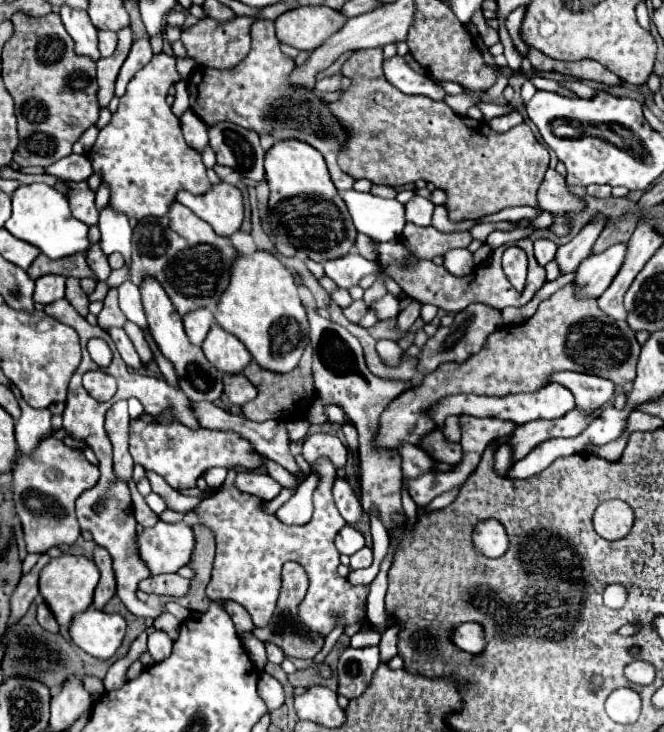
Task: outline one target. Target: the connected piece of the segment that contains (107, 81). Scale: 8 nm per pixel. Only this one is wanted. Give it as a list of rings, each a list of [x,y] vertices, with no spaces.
[[[123,28],[117,32],[119,36],[119,44],[115,48],[115,52],[109,58],[99,58],[97,60],[97,80],[99,80],[99,104],[101,106],[109,106],[109,102],[113,100],[113,90],[115,90],[115,80],[119,74],[119,68],[123,66],[133,38],[131,38],[131,30]]]

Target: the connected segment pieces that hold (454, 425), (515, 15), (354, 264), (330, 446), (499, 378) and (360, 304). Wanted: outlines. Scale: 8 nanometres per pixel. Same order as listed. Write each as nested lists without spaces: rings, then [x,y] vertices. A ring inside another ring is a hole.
[[[449,416],[445,420],[445,428],[443,428],[443,434],[447,440],[451,442],[459,442],[461,440],[461,424],[459,424],[459,418],[461,416]]]
[[[519,6],[519,8],[517,8],[515,12],[511,12],[509,18],[507,18],[507,30],[509,30],[511,38],[513,38],[513,46],[515,46],[515,48],[519,48],[519,44],[521,44],[521,38],[519,38],[517,30],[519,30],[519,26],[521,26],[521,18],[525,16],[523,12],[525,12],[525,6]]]
[[[347,254],[343,258],[331,260],[323,264],[325,274],[339,286],[339,288],[351,288],[357,286],[359,280],[367,274],[375,274],[377,270],[383,270],[379,260],[365,260],[359,254]]]
[[[311,434],[303,440],[303,458],[315,462],[319,456],[327,456],[337,468],[343,468],[347,462],[347,448],[333,434]]]
[[[571,282],[551,298],[543,300],[533,318],[493,332],[481,352],[469,356],[465,362],[447,362],[437,366],[437,370],[427,374],[419,386],[413,386],[391,400],[387,410],[381,414],[375,444],[379,448],[397,448],[401,442],[417,444],[427,432],[437,428],[427,412],[445,396],[477,394],[503,398],[505,394],[537,392],[549,384],[549,378],[555,372],[561,370],[601,376],[617,386],[631,384],[635,380],[639,350],[641,346],[629,324],[609,318],[597,306],[597,298],[581,298]]]
[[[355,300],[349,308],[343,310],[343,314],[347,316],[347,320],[351,320],[353,324],[359,324],[361,318],[367,314],[367,304],[363,300]]]

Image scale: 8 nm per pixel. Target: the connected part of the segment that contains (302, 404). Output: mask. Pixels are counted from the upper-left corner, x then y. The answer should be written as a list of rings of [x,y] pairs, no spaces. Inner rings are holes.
[[[311,346],[305,348],[305,354],[299,362],[299,366],[289,372],[289,374],[273,374],[269,370],[263,370],[257,366],[257,362],[251,360],[251,364],[245,368],[245,376],[251,380],[251,384],[259,390],[259,398],[253,402],[247,402],[243,406],[243,412],[249,420],[255,422],[265,422],[269,418],[275,420],[289,420],[289,418],[299,418],[305,416],[313,398],[315,398],[315,386],[313,386],[313,376],[311,376],[311,364],[313,364],[313,350]]]

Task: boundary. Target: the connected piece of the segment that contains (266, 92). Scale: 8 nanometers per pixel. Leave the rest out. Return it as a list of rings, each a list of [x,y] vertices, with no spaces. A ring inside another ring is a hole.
[[[255,20],[251,24],[251,52],[247,54],[247,58],[241,64],[237,64],[231,70],[217,70],[217,68],[201,68],[199,70],[199,66],[197,66],[197,70],[193,70],[193,74],[187,80],[191,110],[207,126],[227,120],[227,122],[239,124],[247,130],[253,130],[257,134],[271,134],[277,142],[279,140],[301,140],[301,142],[313,146],[315,150],[319,150],[325,156],[331,180],[337,186],[337,190],[345,192],[345,190],[353,188],[355,180],[337,166],[337,154],[341,152],[341,146],[345,146],[345,142],[349,140],[349,136],[347,136],[349,130],[345,130],[345,126],[341,126],[337,122],[337,118],[333,118],[333,114],[329,114],[329,104],[323,100],[323,94],[319,90],[309,90],[305,86],[293,86],[293,82],[287,80],[287,76],[293,72],[293,68],[295,68],[295,64],[291,62],[291,58],[279,50],[279,40],[275,36],[273,22],[271,20]]]

